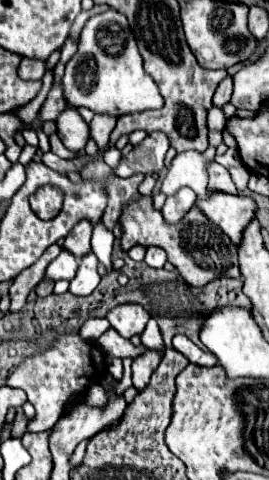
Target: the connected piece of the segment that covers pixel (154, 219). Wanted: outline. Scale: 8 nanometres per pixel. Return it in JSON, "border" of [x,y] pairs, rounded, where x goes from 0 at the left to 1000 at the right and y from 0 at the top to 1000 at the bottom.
{"border":[[[528,408],[498,413],[461,433],[461,446],[446,450],[454,479],[461,479],[446,513],[461,521],[483,521],[506,508],[617,517],[625,546],[639,546],[662,558],[662,567],[677,571],[677,579],[706,596],[729,596],[729,600],[766,596],[773,588],[788,588],[803,579],[892,579],[885,513],[870,513],[825,479],[810,479],[796,467],[781,467],[781,458],[736,433],[714,433],[677,454],[677,463],[662,463],[654,471],[632,471],[602,458],[595,442],[558,442],[543,421],[550,421],[550,413],[528,413]]]}

